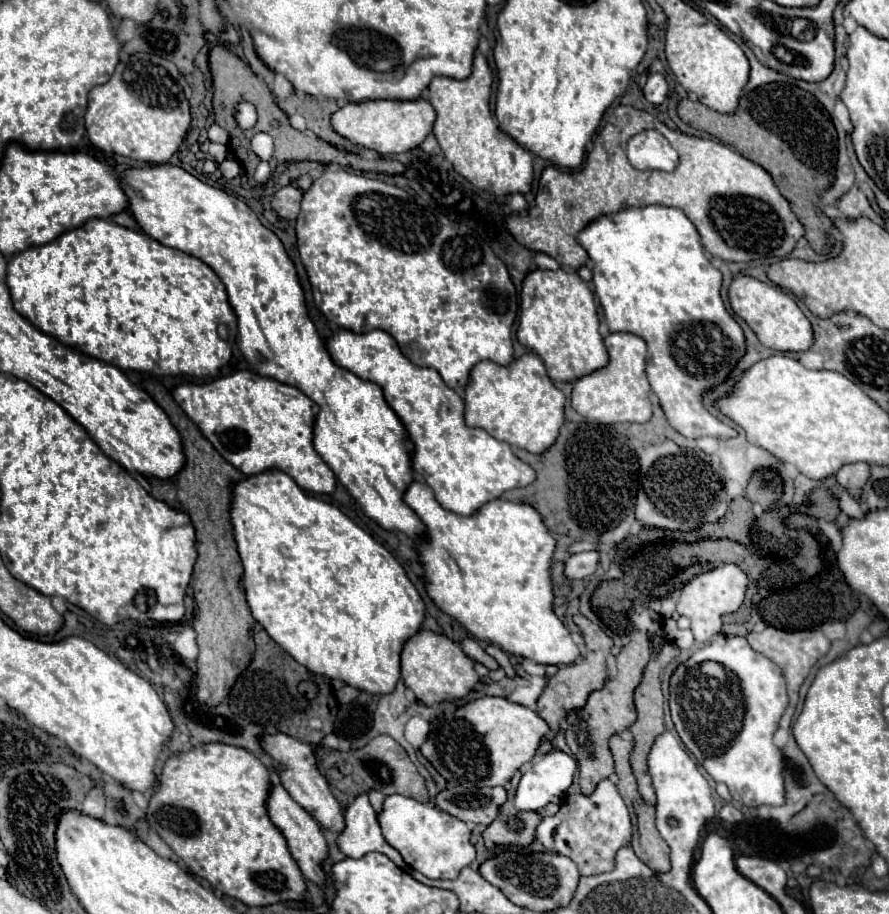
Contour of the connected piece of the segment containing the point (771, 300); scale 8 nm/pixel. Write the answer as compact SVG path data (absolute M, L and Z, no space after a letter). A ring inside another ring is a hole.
M738 275L728 287L730 307L758 335L760 343L778 351L806 351L812 345L812 327L800 307L780 287L762 283L748 275Z

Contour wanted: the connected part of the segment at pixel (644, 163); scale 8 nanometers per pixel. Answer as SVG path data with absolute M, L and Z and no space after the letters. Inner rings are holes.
M642 131L628 141L628 161L634 169L672 171L678 163L678 153L658 131Z

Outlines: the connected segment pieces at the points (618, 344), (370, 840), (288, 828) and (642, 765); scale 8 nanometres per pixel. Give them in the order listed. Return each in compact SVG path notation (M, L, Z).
M610 333L604 337L608 349L608 365L572 381L572 409L596 423L646 423L652 415L650 385L644 373L646 343L632 333Z
M360 793L352 801L352 805L346 809L344 823L346 825L342 833L338 833L336 843L346 857L358 859L370 851L378 851L378 853L388 855L400 869L410 871L402 855L384 839L378 819L376 819L376 811L372 809L366 793Z
M272 781L270 785L270 793L268 793L268 799L266 799L266 809L268 809L268 817L270 821L282 831L282 835L288 839L288 849L290 849L290 855L294 857L294 861L298 863L302 875L310 881L314 881L316 885L324 885L324 873L322 873L322 859L326 857L326 851L328 851L328 843L320 831L320 825L314 821L314 817L310 817L310 813L306 813L306 809L302 809L288 793L286 789L278 783L278 781Z
M662 643L660 651L654 655L654 659L650 659L650 665L646 665L646 669L642 673L642 681L640 681L638 689L634 691L634 705L636 705L636 711L638 711L638 721L634 721L634 725L630 725L630 729L628 729L634 735L634 749L632 749L632 755L630 755L630 765L632 765L632 773L638 781L638 793L648 805L656 803L656 795L654 795L654 787L652 787L652 781L650 781L650 775L648 775L646 755L648 755L656 735L660 735L664 731L664 711L662 711L664 697L662 697L662 691L660 691L660 673L676 655L678 655L676 645Z

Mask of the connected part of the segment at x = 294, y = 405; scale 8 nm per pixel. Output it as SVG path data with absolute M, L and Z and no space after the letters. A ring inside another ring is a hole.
M236 371L208 383L180 383L172 395L214 449L244 475L278 467L306 491L334 491L336 477L312 447L316 403L296 387L252 371Z

